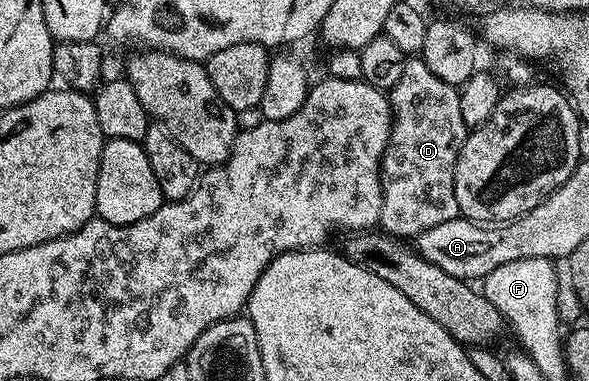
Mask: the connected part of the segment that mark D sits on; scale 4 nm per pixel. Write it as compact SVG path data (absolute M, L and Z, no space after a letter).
M411 57L403 64L403 73L395 86L390 88L391 114L393 124L391 142L383 155L381 174L383 177L383 205L378 226L388 235L395 235L404 241L414 240L425 229L433 229L445 221L460 218L455 192L455 166L467 140L469 129L465 117L461 117L461 101L456 87L441 81L421 57Z

